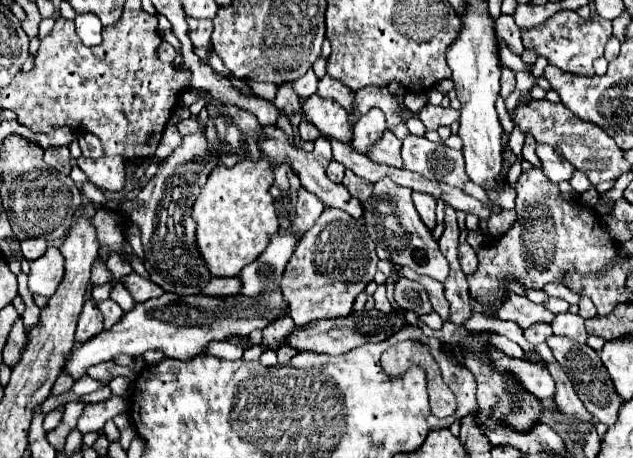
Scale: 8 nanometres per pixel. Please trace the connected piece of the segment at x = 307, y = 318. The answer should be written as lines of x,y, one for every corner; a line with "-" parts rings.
325,208
313,228
305,232
283,272
281,290
289,302
289,314
295,326
305,326
321,318
347,316
357,294
373,280
377,262
375,242
369,238
365,224
339,208

